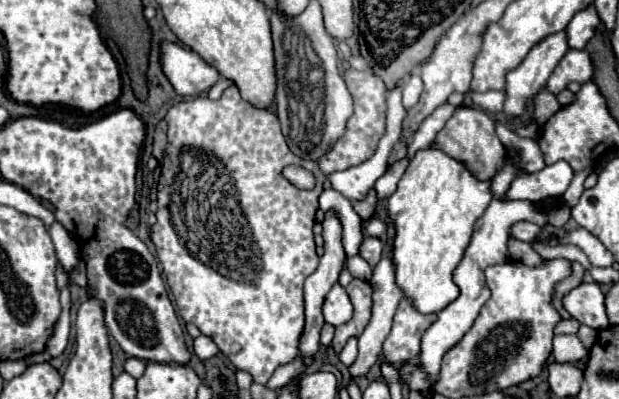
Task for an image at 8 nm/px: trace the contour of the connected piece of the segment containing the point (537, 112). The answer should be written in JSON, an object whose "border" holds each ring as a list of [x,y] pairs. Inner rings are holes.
{"border":[[[546,89],[538,93],[538,97],[534,99],[534,119],[538,125],[544,125],[554,113],[560,111],[560,103],[556,101],[556,97],[552,97],[552,93],[548,93]]]}

